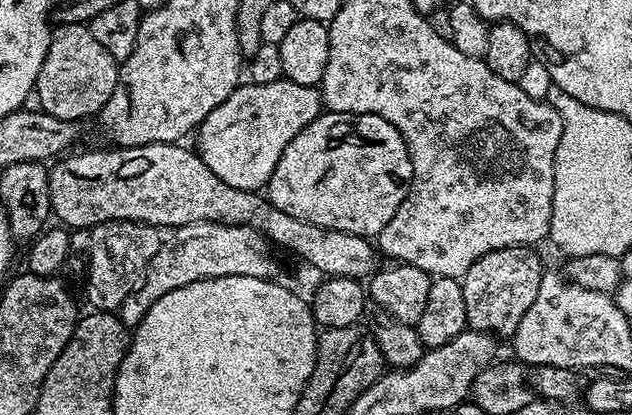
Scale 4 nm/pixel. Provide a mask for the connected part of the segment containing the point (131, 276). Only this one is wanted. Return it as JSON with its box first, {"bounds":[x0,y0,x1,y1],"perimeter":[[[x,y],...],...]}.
{"bounds":[87,222,161,312],"perimeter":[[[102,222],[99,226],[92,226],[89,231],[91,237],[91,255],[87,258],[87,298],[92,302],[94,309],[99,312],[115,312],[118,311],[120,304],[125,300],[125,296],[129,296],[129,292],[133,292],[133,288],[139,285],[143,279],[145,268],[149,264],[149,260],[153,260],[153,256],[157,256],[157,248],[161,241],[160,231],[153,226],[146,226],[144,222]]]}

